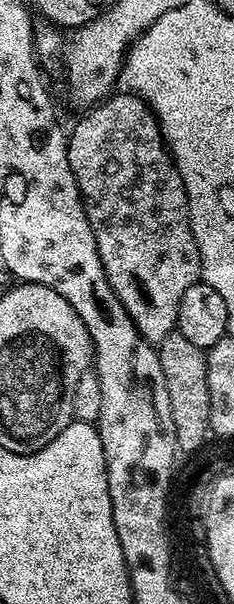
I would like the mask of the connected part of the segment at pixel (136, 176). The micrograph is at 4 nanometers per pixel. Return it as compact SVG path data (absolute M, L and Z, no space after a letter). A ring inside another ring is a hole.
M112 95L84 111L75 129L70 129L67 137L69 166L83 195L83 205L109 286L117 298L121 298L129 318L133 318L146 340L158 342L176 331L181 294L185 294L189 286L200 283L201 258L189 222L185 182L181 182L181 174L167 150L159 121L142 96L119 95L123 96Z

